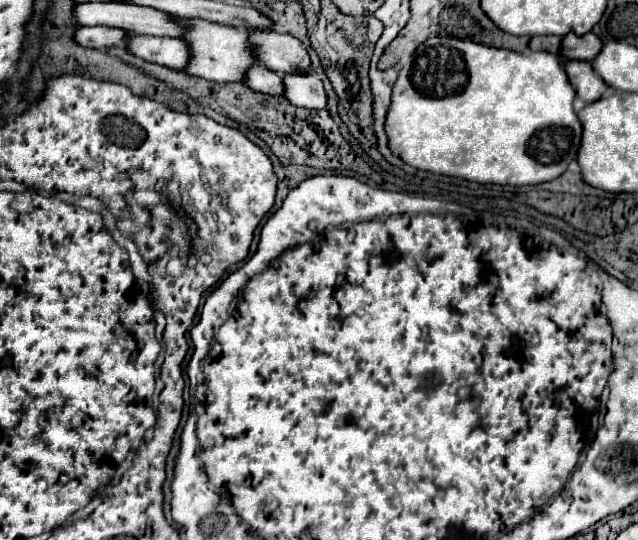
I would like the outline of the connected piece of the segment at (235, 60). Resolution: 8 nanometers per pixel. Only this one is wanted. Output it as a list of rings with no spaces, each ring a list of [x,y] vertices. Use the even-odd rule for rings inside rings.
[[[179,18],[179,22],[189,26],[185,40],[189,42],[189,46],[193,50],[193,60],[185,70],[187,74],[201,76],[201,78],[207,78],[213,82],[245,84],[245,72],[249,66],[255,64],[255,54],[251,54],[251,50],[247,50],[247,30],[213,24],[213,22],[201,20],[201,18],[193,18],[193,20]]]

